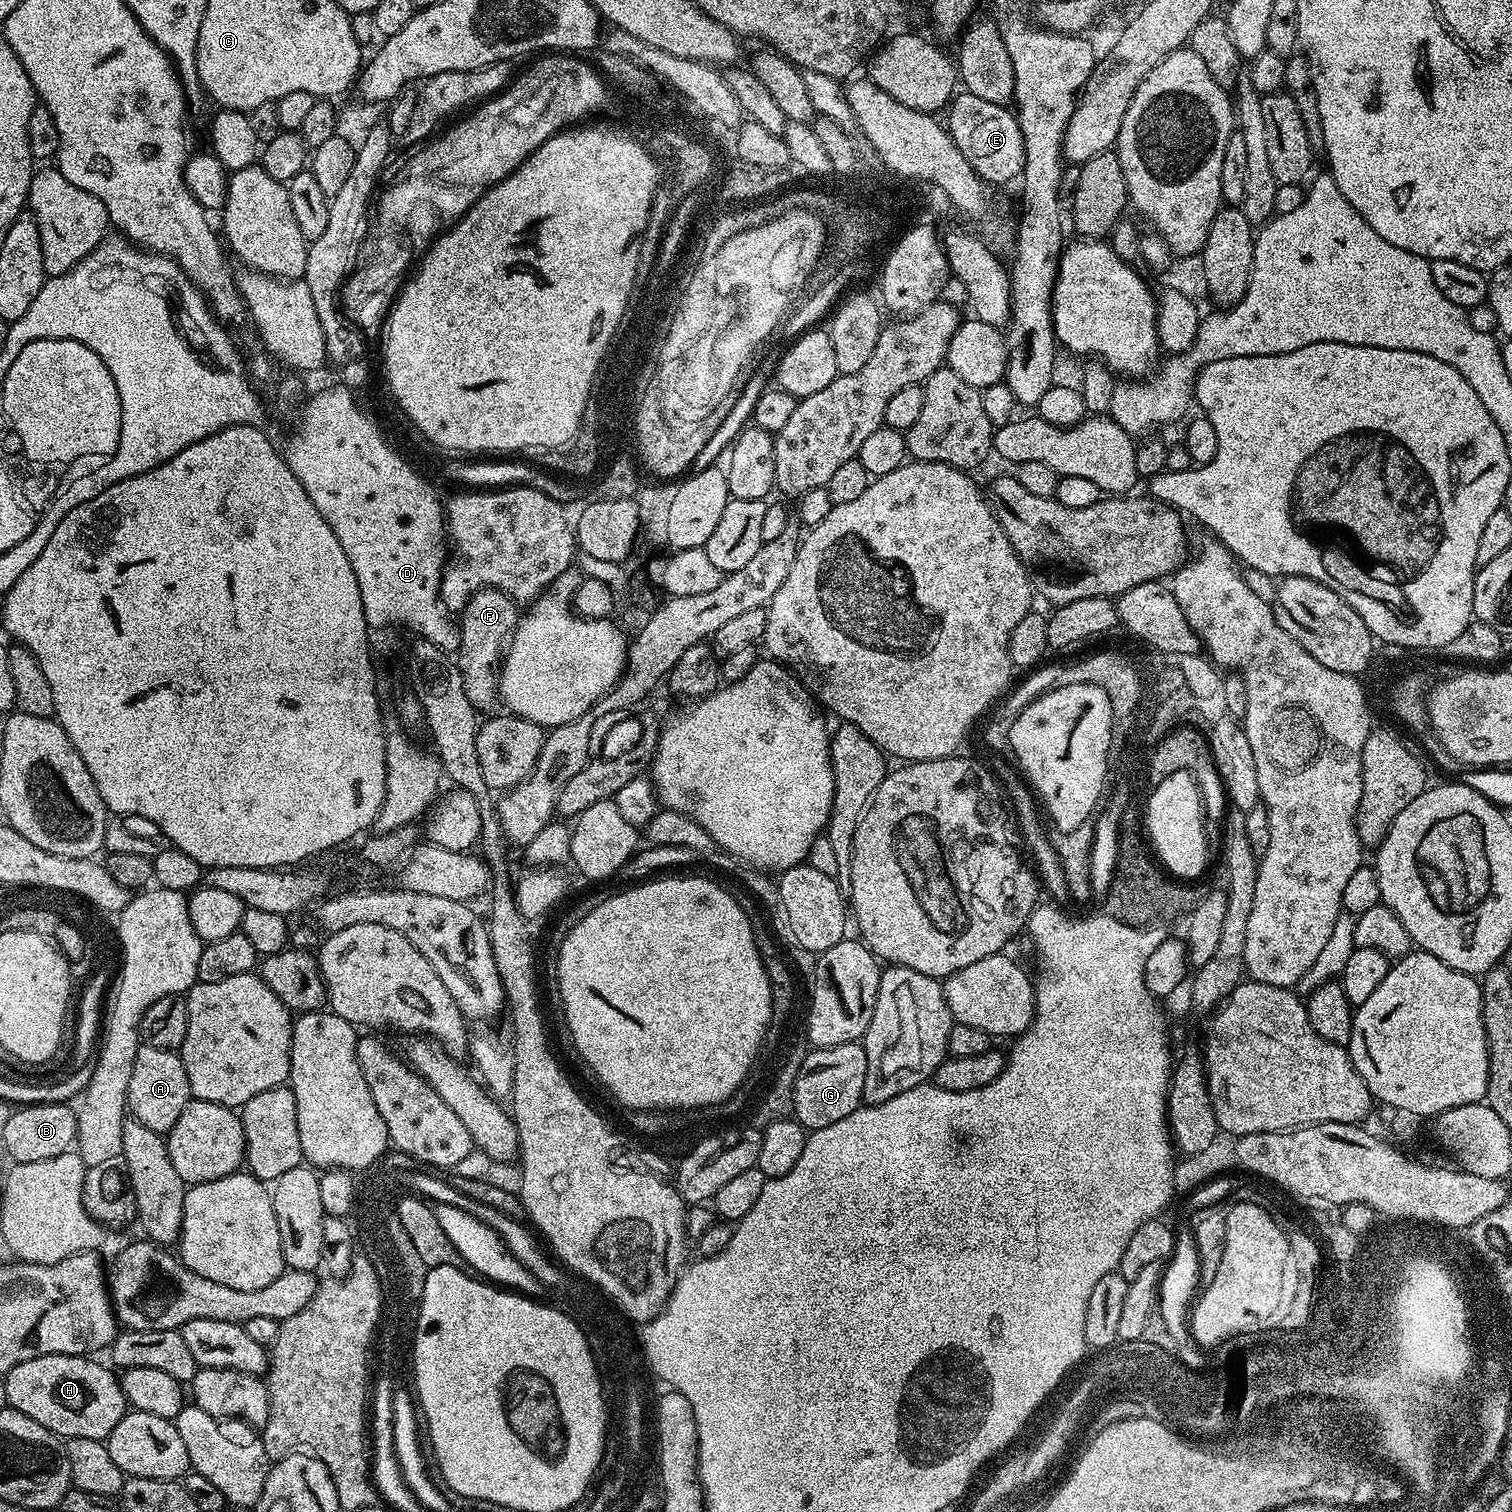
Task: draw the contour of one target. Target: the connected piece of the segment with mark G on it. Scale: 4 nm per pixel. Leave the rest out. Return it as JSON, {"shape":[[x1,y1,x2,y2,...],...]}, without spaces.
{"shape":[[863,1043,812,1048,796,1075,792,1116,806,1130,847,1120,855,1108,861,1107,865,1086,866,1054]]}

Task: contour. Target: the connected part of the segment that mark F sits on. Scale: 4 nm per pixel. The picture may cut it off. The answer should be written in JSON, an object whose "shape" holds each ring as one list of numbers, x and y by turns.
{"shape":[[480,588,468,599,463,612,459,613,460,650,455,653,454,660,464,676,466,696,477,710,498,704,502,657,516,628,517,619,516,601,497,588]]}

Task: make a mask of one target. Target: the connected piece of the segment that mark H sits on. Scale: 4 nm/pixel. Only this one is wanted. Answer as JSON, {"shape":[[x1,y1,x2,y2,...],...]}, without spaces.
{"shape":[[50,1354,30,1358,30,1362,18,1362,18,1366,14,1366,14,1370,10,1370,2,1380,6,1386,8,1407,26,1414,26,1418,34,1418,34,1422,46,1426,46,1430,50,1430,55,1436,107,1441,114,1426,122,1422,124,1413,129,1411,130,1405,128,1399,124,1397,117,1373,107,1363,104,1364,99,1364,96,1358,66,1354]]}

